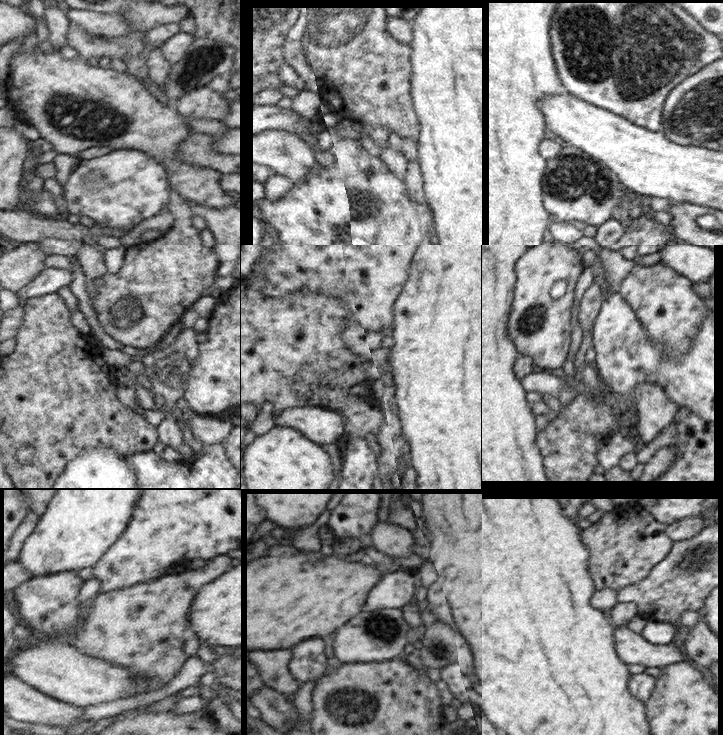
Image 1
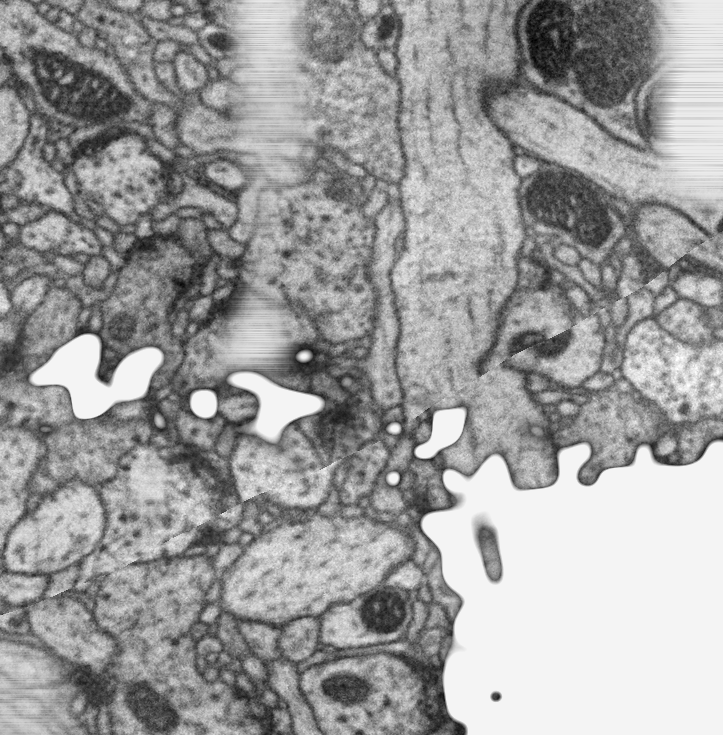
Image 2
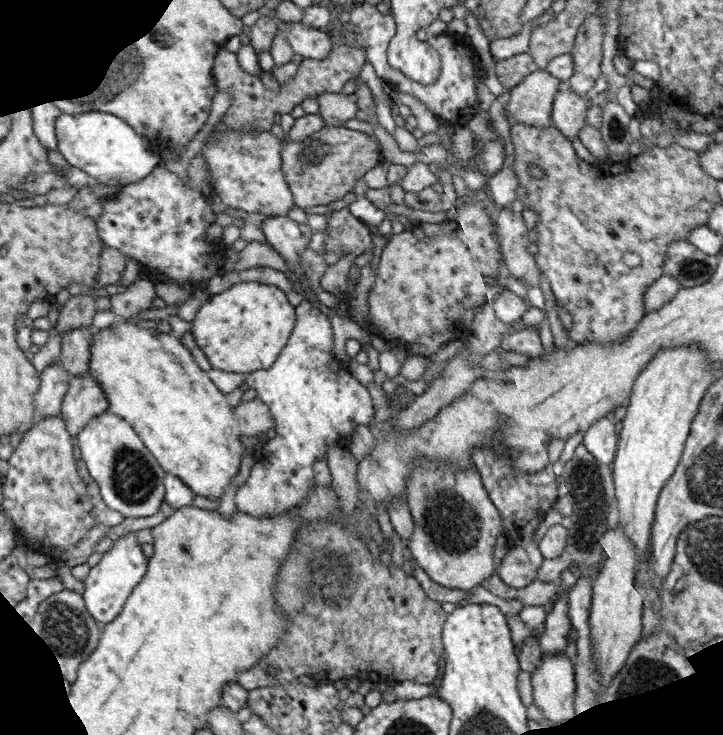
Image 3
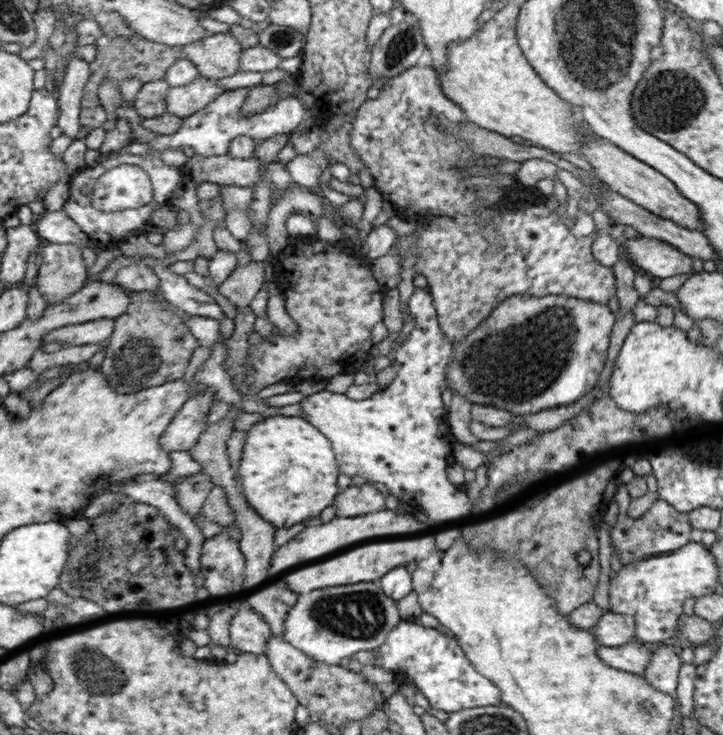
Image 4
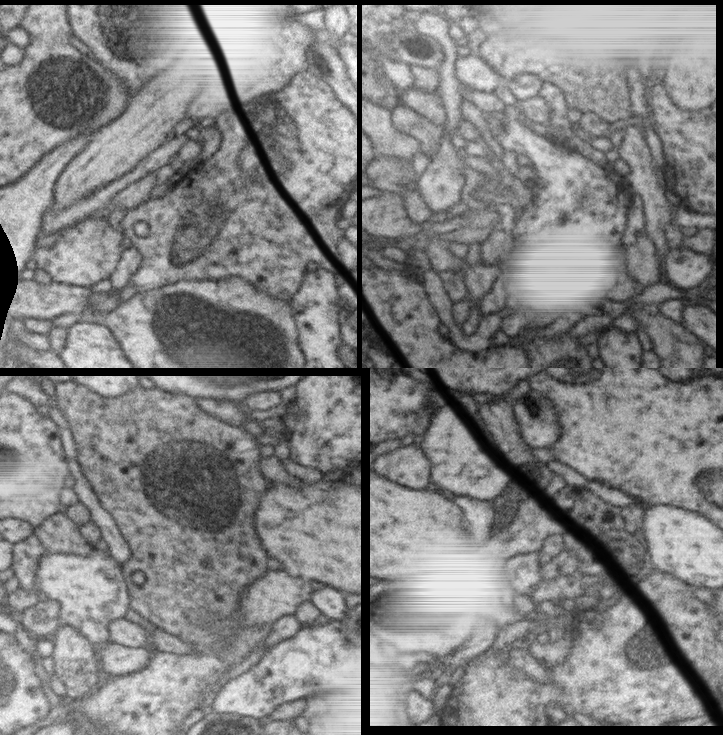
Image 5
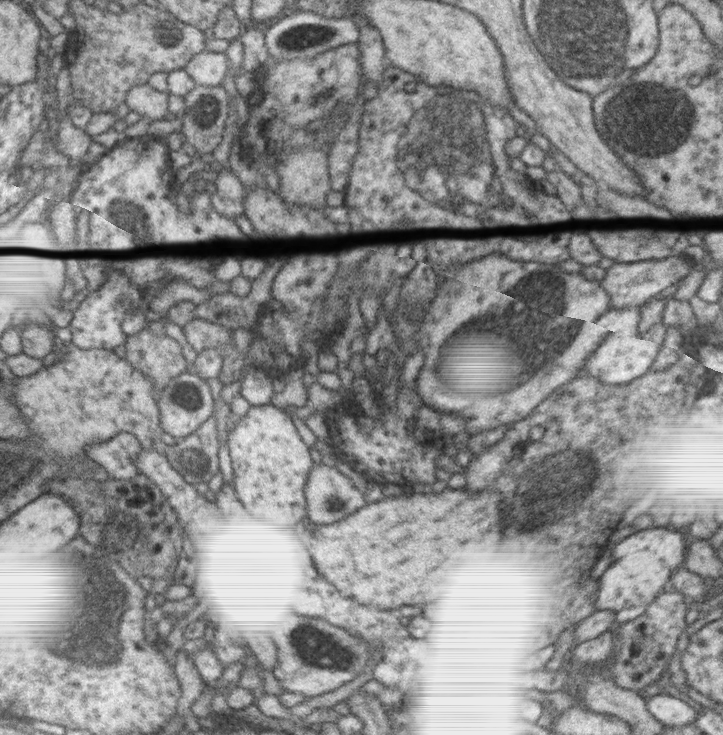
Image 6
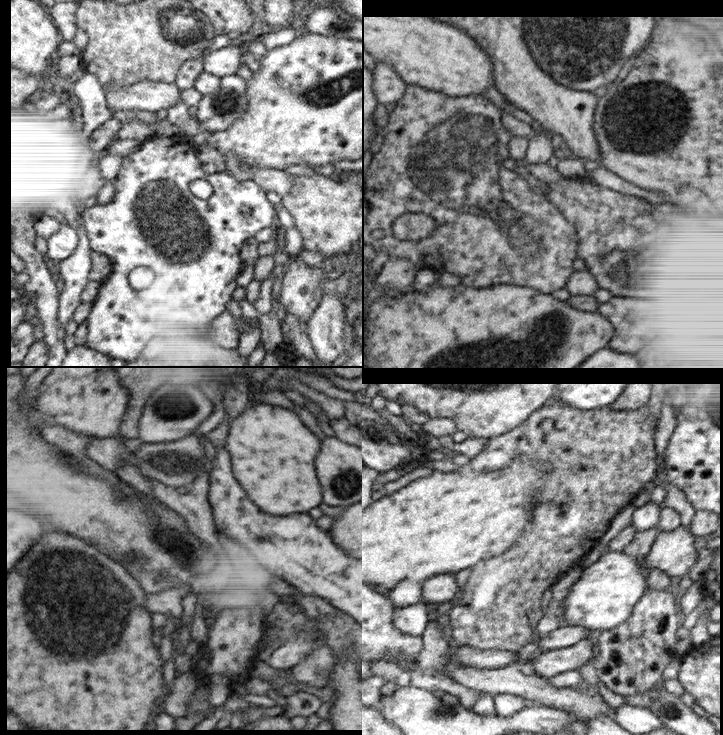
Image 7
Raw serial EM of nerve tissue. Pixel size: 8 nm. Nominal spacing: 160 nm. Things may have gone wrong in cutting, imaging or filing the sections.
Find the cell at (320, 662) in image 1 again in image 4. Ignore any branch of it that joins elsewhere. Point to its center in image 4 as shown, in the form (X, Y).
(271, 599)

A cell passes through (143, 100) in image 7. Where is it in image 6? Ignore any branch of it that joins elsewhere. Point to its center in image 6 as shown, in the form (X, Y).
(145, 100)

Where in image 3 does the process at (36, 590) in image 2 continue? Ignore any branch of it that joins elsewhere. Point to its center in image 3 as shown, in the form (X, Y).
(44, 116)

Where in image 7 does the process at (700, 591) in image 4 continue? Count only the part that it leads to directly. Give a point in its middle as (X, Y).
(605, 593)

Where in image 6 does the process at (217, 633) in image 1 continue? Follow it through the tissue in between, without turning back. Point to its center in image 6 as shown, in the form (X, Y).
(417, 548)

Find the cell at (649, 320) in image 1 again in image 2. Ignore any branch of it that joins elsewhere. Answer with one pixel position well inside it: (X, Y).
(686, 320)

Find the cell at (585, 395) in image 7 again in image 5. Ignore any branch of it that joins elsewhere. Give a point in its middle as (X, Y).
(91, 357)

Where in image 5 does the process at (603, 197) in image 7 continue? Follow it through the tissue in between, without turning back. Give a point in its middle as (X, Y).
(88, 252)

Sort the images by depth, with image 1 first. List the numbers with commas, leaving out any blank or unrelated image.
1, 2, 3, 4, 5, 6, 7

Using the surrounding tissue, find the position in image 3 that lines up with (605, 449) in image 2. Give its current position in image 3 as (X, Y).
(374, 631)

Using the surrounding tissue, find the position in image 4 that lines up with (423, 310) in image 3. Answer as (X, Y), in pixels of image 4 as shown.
(350, 303)

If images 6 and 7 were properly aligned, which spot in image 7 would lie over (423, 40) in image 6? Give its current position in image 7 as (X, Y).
(429, 56)

